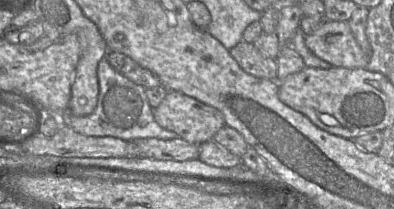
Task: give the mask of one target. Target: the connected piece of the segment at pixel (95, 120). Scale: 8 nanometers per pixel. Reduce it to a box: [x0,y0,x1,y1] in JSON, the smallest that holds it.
[66,58,178,141]

